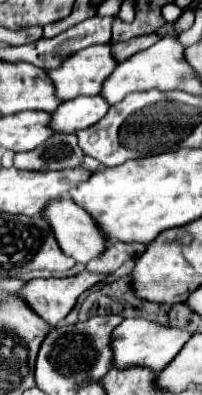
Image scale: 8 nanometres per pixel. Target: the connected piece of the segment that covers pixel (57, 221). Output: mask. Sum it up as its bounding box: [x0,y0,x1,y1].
[43,197,107,263]

